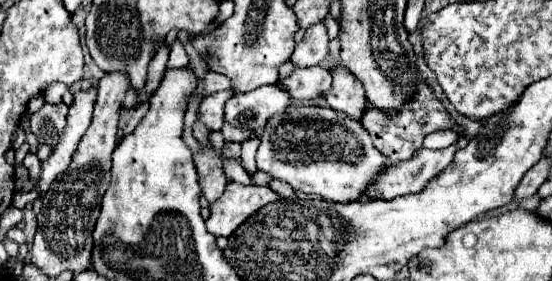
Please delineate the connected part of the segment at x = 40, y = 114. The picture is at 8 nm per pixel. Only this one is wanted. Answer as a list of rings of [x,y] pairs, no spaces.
[[[45,103],[43,109],[39,109],[37,113],[33,113],[29,117],[31,121],[31,133],[39,139],[39,143],[47,143],[47,145],[55,145],[65,129],[67,123],[67,111],[69,107],[65,103],[59,105],[49,105]]]

